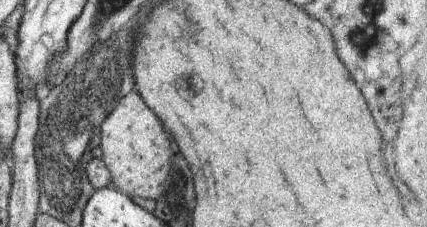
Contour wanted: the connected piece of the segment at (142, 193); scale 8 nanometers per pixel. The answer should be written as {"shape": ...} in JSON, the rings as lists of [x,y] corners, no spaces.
{"shape":[[[130,91],[101,125],[102,161],[110,170],[112,181],[129,197],[157,200],[165,190],[171,172],[171,140],[159,118],[149,110],[137,92]]]}

